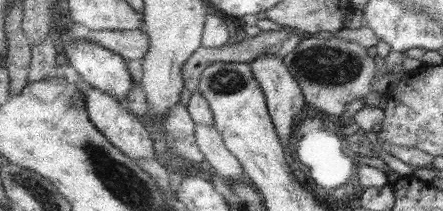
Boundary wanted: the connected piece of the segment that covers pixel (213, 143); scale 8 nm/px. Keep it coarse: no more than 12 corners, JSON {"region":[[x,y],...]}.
{"region":[[195,124],[195,143],[216,176],[246,181],[214,124]]}

